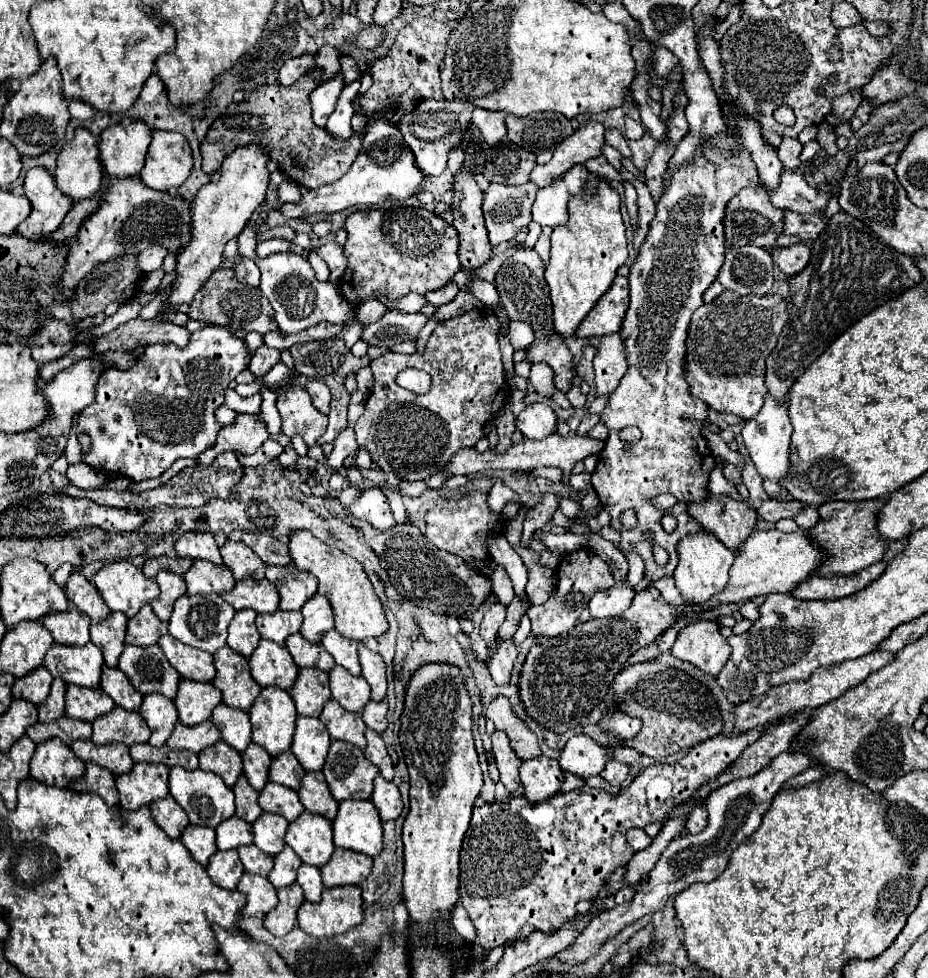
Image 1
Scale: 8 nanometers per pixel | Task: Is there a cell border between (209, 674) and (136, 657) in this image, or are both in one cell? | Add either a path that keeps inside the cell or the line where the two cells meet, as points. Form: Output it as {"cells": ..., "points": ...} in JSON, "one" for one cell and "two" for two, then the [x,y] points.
{"cells":"two","points":[[158,645],[165,653],[169,664],[175,668],[182,679]]}

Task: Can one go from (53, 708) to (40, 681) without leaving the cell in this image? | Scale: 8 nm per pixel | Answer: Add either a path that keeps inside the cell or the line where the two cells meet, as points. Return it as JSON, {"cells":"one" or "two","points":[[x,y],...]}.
{"cells":"two","points":[[38,707],[39,704],[44,703],[44,701],[47,699],[54,677]]}

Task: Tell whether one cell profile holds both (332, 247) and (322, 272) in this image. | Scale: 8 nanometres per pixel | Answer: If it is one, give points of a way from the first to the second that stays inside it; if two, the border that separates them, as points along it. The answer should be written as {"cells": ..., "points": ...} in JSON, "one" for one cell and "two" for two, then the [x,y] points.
{"cells":"two","points":[[315,250],[315,252],[327,263],[327,266],[331,271],[329,281]]}

